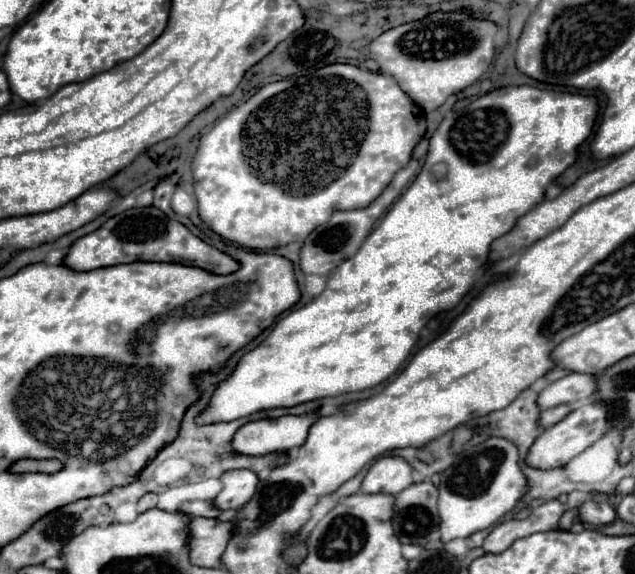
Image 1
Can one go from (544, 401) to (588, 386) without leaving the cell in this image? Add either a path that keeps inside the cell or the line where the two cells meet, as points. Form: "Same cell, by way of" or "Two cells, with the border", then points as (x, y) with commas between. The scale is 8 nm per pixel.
Same cell, by way of (567, 383)

